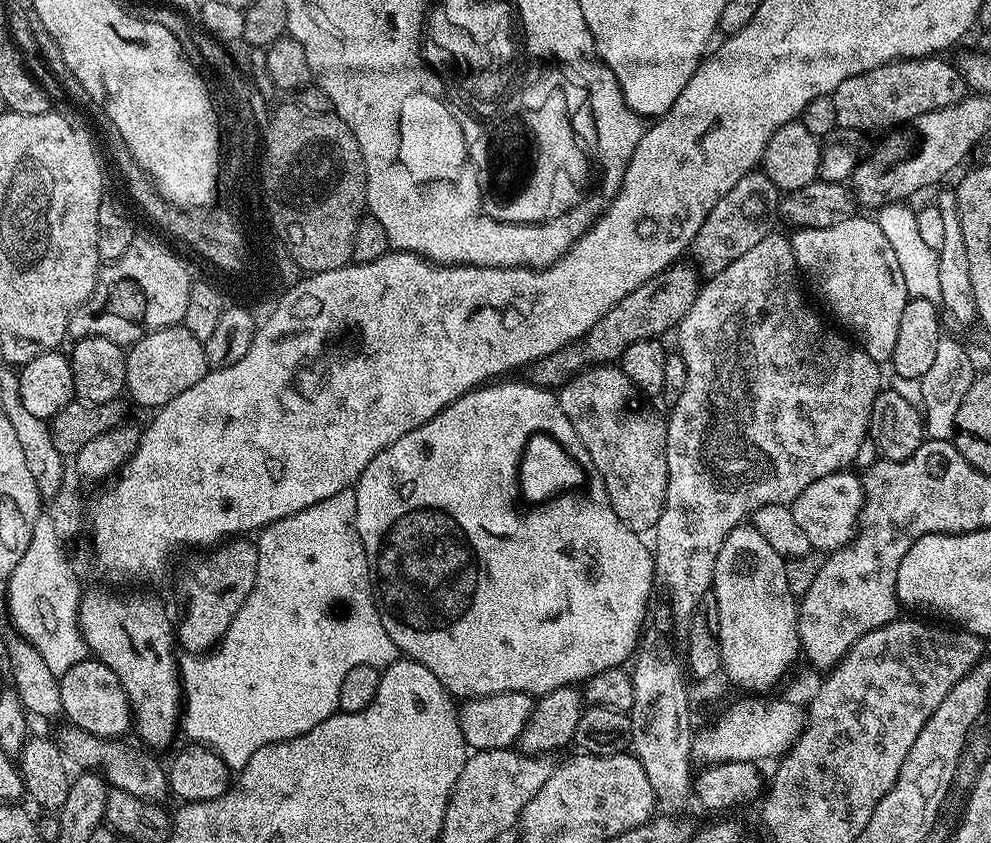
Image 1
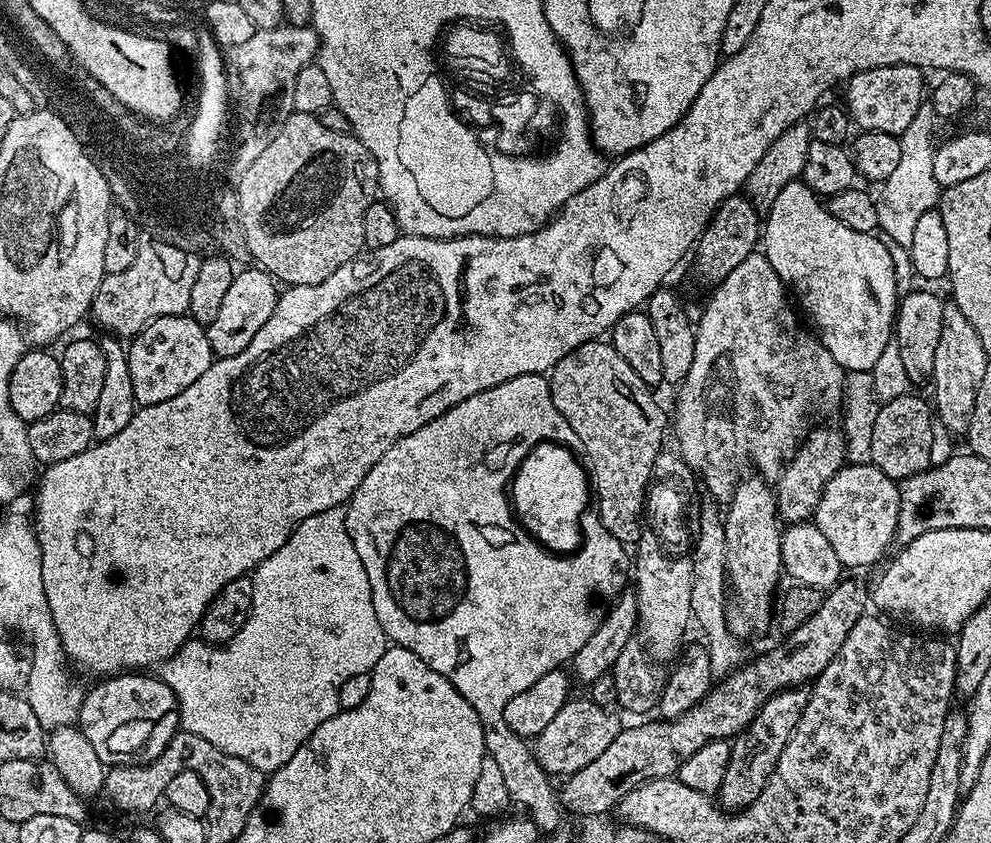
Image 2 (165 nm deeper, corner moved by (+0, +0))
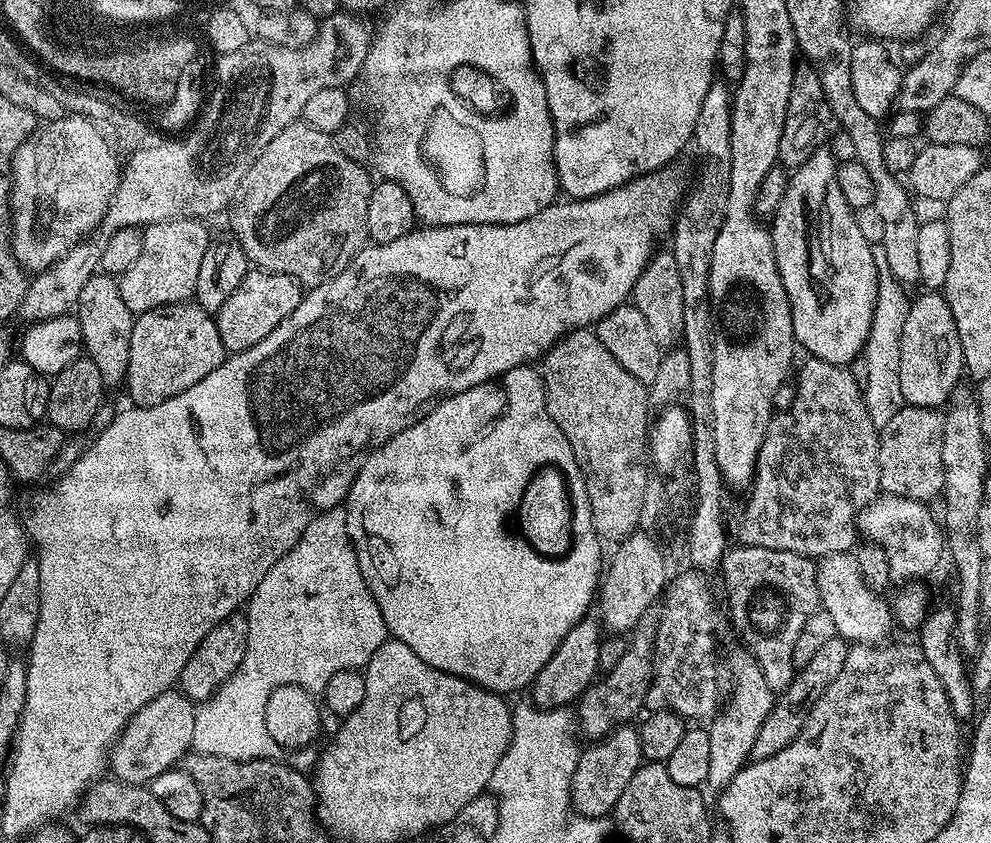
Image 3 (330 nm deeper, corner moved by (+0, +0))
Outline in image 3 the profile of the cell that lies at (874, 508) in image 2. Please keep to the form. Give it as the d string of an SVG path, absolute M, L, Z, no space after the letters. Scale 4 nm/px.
M883 493L873 499L857 516L857 531L861 534L861 537L869 543L883 547L886 553L886 560L890 565L893 583L908 584L925 579L924 576L935 570L942 556L944 558L946 540L937 517L935 520L929 508L931 507L925 501Z

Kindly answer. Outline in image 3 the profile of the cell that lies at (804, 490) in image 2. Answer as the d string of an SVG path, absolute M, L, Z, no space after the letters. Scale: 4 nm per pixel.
M815 358L805 361L800 373L799 368L795 373L792 405L773 415L762 450L758 450L756 477L747 493L748 501L744 504L736 536L741 545L762 546L766 550L784 550L799 556L819 558L852 552L857 547L857 516L882 492L878 470L880 433L874 422L870 422L863 387L855 380L848 366Z

